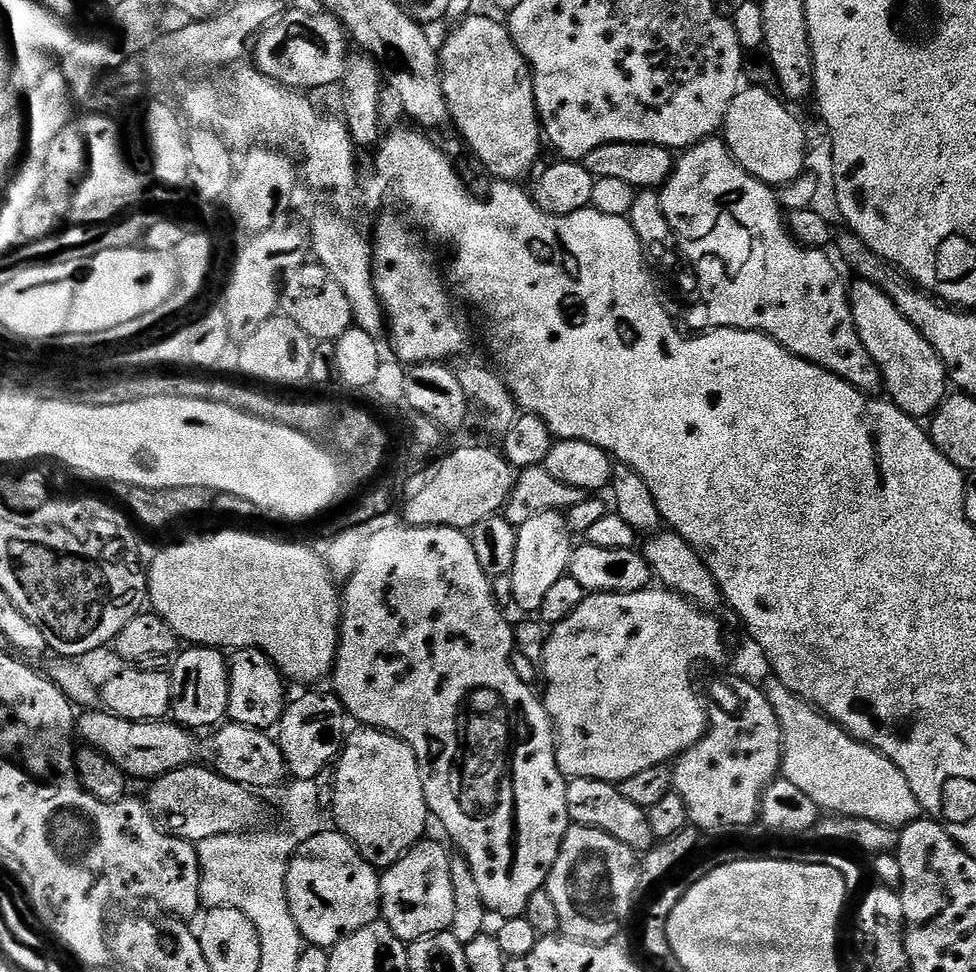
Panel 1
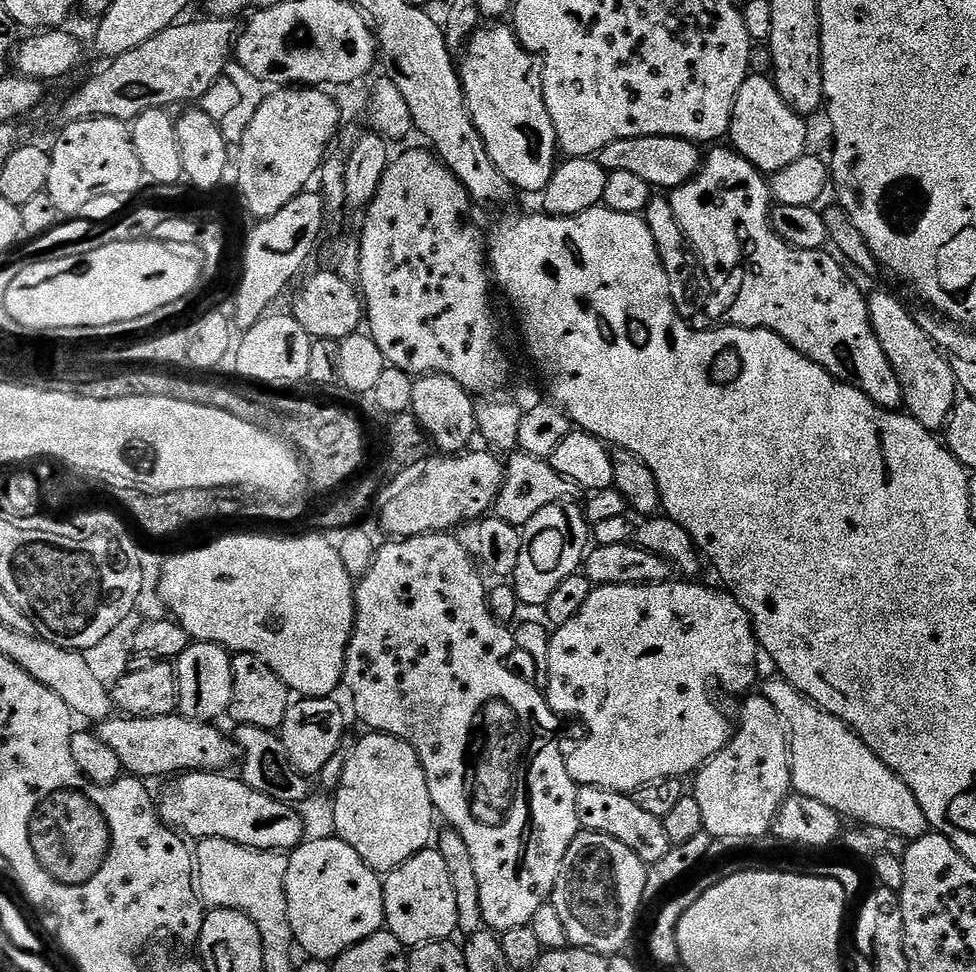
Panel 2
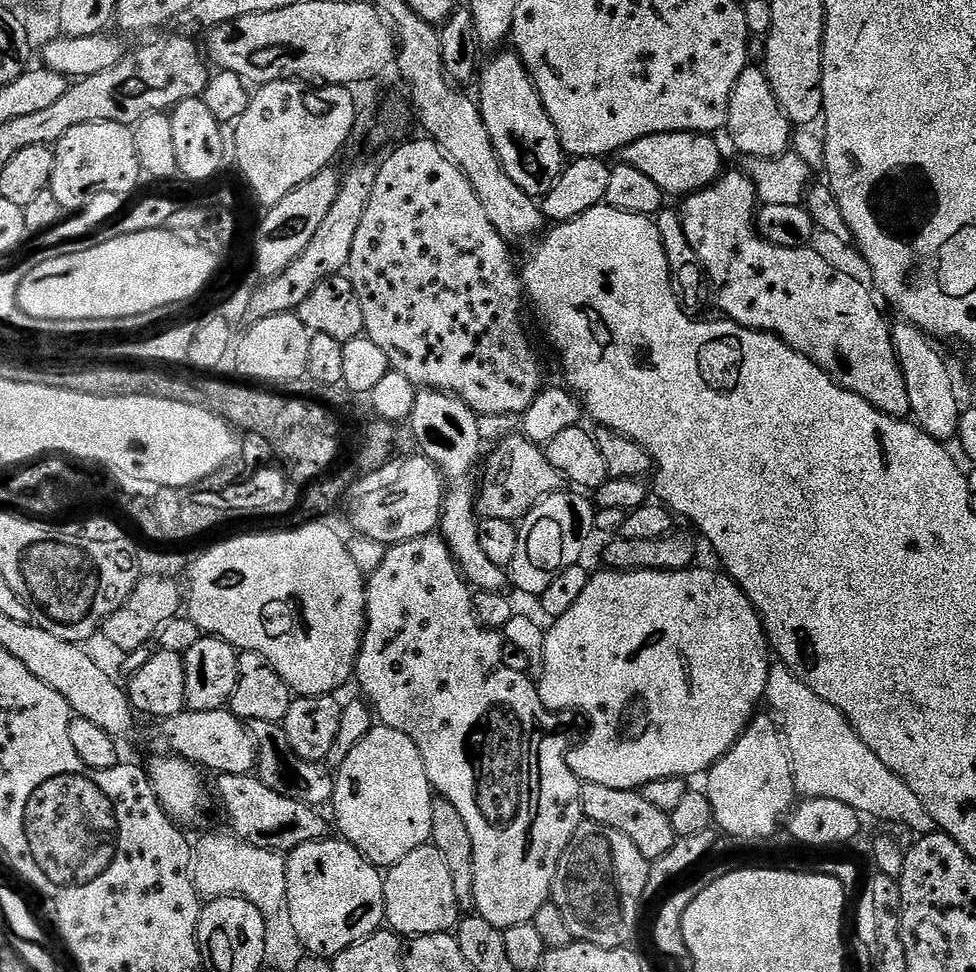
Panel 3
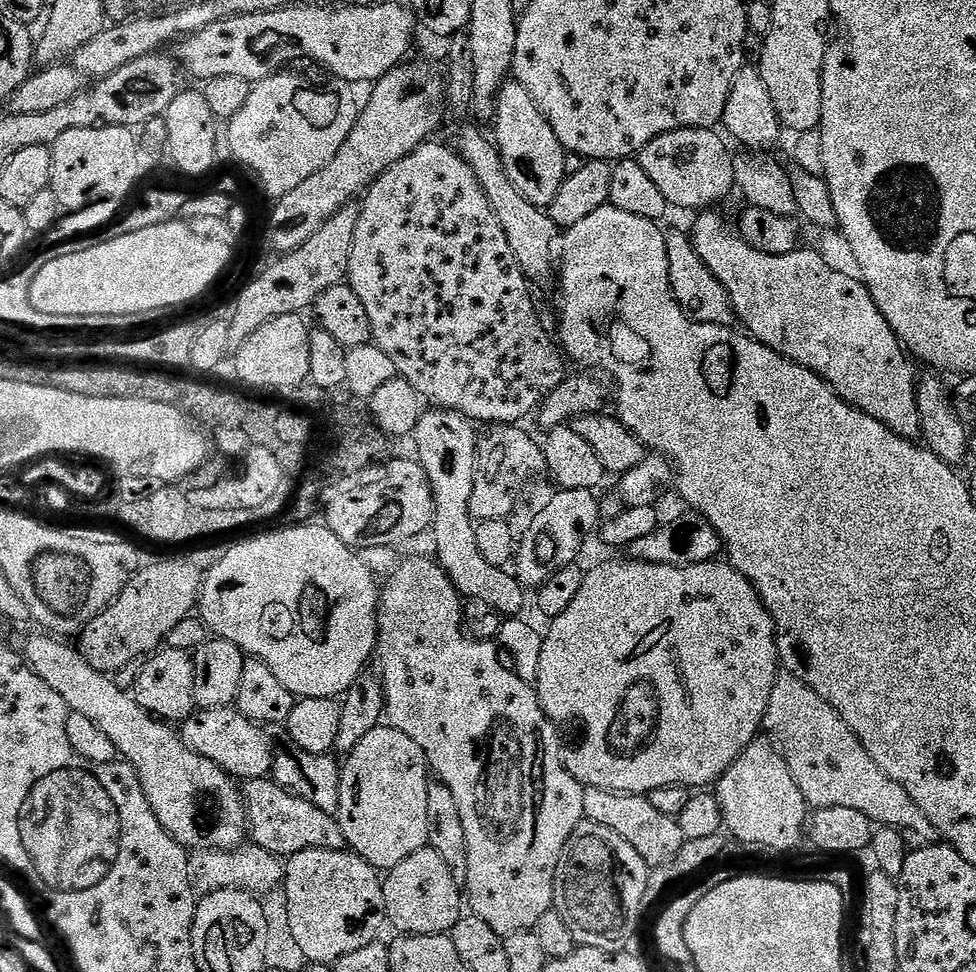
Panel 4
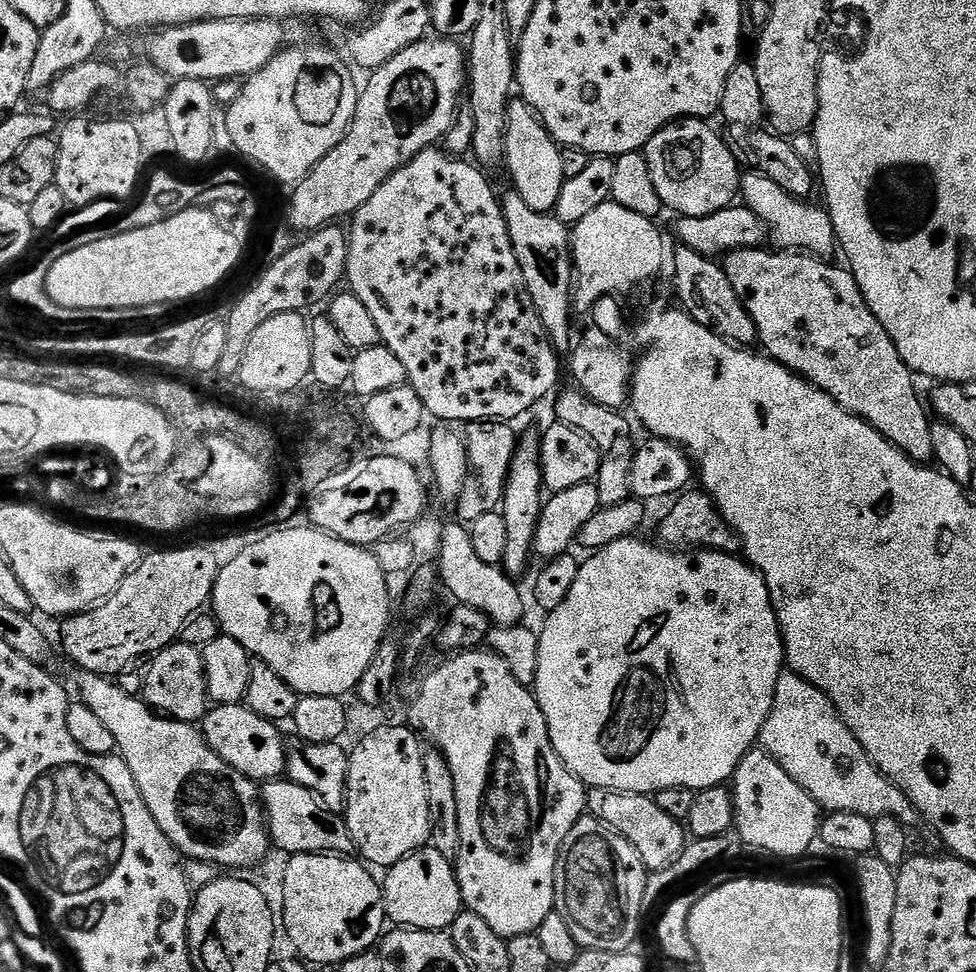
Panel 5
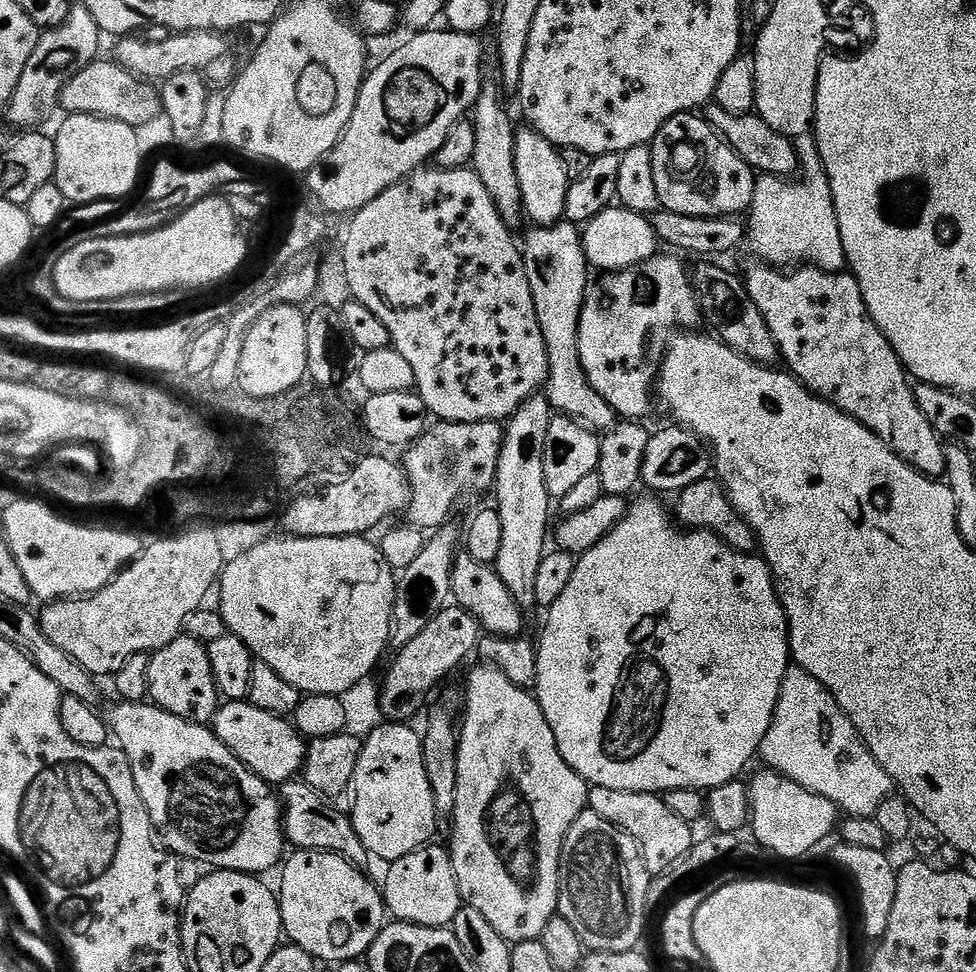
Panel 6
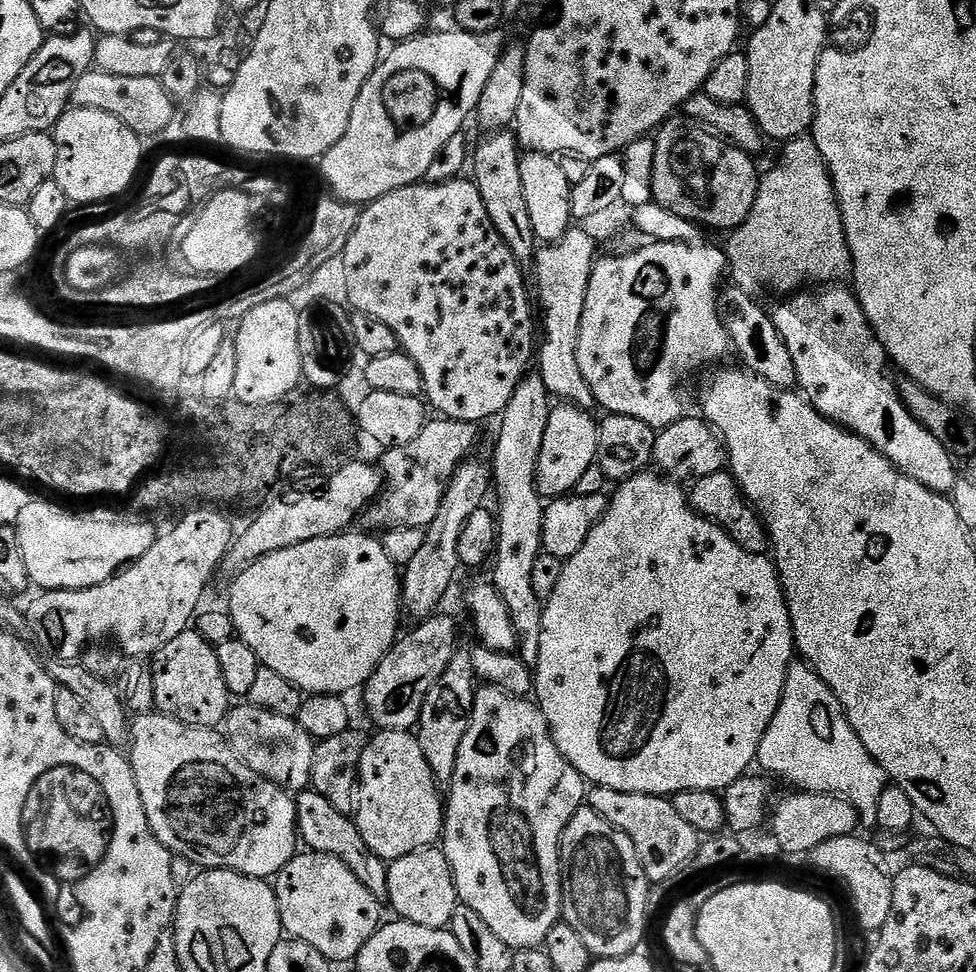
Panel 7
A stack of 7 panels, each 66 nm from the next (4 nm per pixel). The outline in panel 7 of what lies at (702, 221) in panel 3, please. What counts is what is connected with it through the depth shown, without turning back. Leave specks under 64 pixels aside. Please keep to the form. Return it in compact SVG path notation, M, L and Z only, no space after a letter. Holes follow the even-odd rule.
M820 286L815 290L801 290L789 295L770 315L778 334L782 334L782 342L786 342L786 350L790 350L790 358L794 358L794 370L799 391L805 400L809 400L827 420L833 420L840 427L860 436L878 454L882 454L906 478L914 478L932 490L941 494L955 492L958 483L958 464L946 446L930 434L902 402L900 392L896 388L894 376L888 373L890 361L888 351L874 334L855 291L848 286Z

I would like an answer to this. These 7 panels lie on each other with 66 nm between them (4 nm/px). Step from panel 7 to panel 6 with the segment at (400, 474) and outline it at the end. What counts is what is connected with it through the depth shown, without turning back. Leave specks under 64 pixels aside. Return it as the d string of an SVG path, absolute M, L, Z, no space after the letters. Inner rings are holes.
M499 420L433 423L403 453L402 467L412 488L412 501L406 509L407 519L421 530L442 528L449 523L451 516L448 515L463 488L473 488L476 492L484 492L488 488L489 491L496 478L498 454L502 450L503 441L504 428Z

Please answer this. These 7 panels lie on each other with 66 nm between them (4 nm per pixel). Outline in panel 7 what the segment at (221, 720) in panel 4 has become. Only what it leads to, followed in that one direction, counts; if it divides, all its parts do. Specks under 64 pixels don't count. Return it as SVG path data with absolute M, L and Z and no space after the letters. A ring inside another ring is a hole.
M241 703L241 708L233 707L228 719L222 725L223 735L250 770L262 778L280 785L292 794L299 794L312 783L312 763L316 744L312 736L302 730L290 716L270 714L266 710L253 708L251 704Z

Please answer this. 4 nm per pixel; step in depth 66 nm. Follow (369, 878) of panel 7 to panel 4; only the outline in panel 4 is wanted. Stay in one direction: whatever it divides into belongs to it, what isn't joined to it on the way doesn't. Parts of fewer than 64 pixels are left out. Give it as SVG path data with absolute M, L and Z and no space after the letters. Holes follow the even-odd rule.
M275 780L243 781L244 808L248 812L248 832L255 847L264 848L274 856L291 858L302 850L311 848L325 848L326 850L345 851L348 848L346 838L342 834L339 819L326 810L318 810L310 802L293 792L287 792L278 786Z

